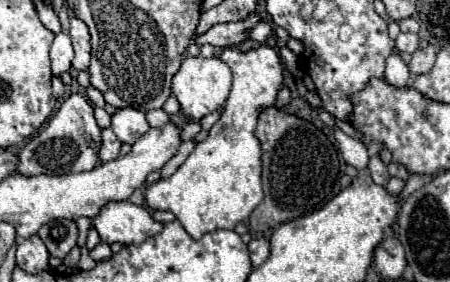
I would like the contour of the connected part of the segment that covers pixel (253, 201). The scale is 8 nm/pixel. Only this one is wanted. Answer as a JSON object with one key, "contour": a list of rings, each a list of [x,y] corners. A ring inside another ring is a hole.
{"contour":[[[268,44],[248,52],[224,48],[220,60],[230,66],[234,76],[220,120],[170,178],[162,178],[146,188],[146,204],[152,210],[174,212],[192,238],[202,238],[206,232],[220,228],[234,228],[262,202],[262,146],[254,130],[260,108],[274,106],[284,82],[280,54]]]}

